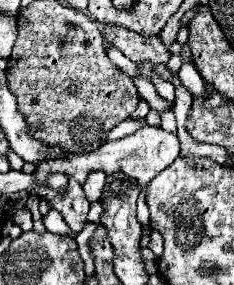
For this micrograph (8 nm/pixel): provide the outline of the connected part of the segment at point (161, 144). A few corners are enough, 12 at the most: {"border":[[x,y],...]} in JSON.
{"border":[[159,126],[109,140],[93,152],[43,160],[31,174],[67,174],[91,170],[137,178],[141,188],[179,156],[179,138]]}

